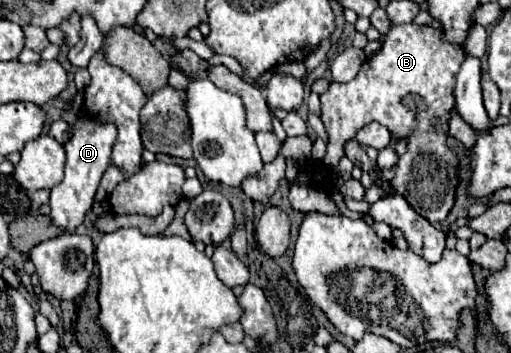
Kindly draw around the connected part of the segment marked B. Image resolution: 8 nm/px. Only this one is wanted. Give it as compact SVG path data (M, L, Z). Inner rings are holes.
M406 23L406 25L396 25L384 35L384 45L378 53L374 53L366 65L362 65L360 73L356 75L354 81L350 83L330 83L330 89L324 95L310 93L308 99L308 109L310 113L320 115L320 101L322 101L322 121L328 131L330 143L328 143L328 153L324 157L324 163L328 167L336 167L336 159L344 157L344 143L348 139L354 139L358 129L368 125L370 121L380 121L398 141L406 139L408 151L398 159L396 163L396 177L390 181L392 189L404 199L408 199L408 205L428 219L432 225L442 223L450 209L454 207L456 199L456 189L458 189L458 155L448 147L448 121L450 113L454 109L454 83L456 83L456 73L460 69L460 63L466 59L464 47L454 45L444 41L444 35L428 25L416 25L416 23Z

